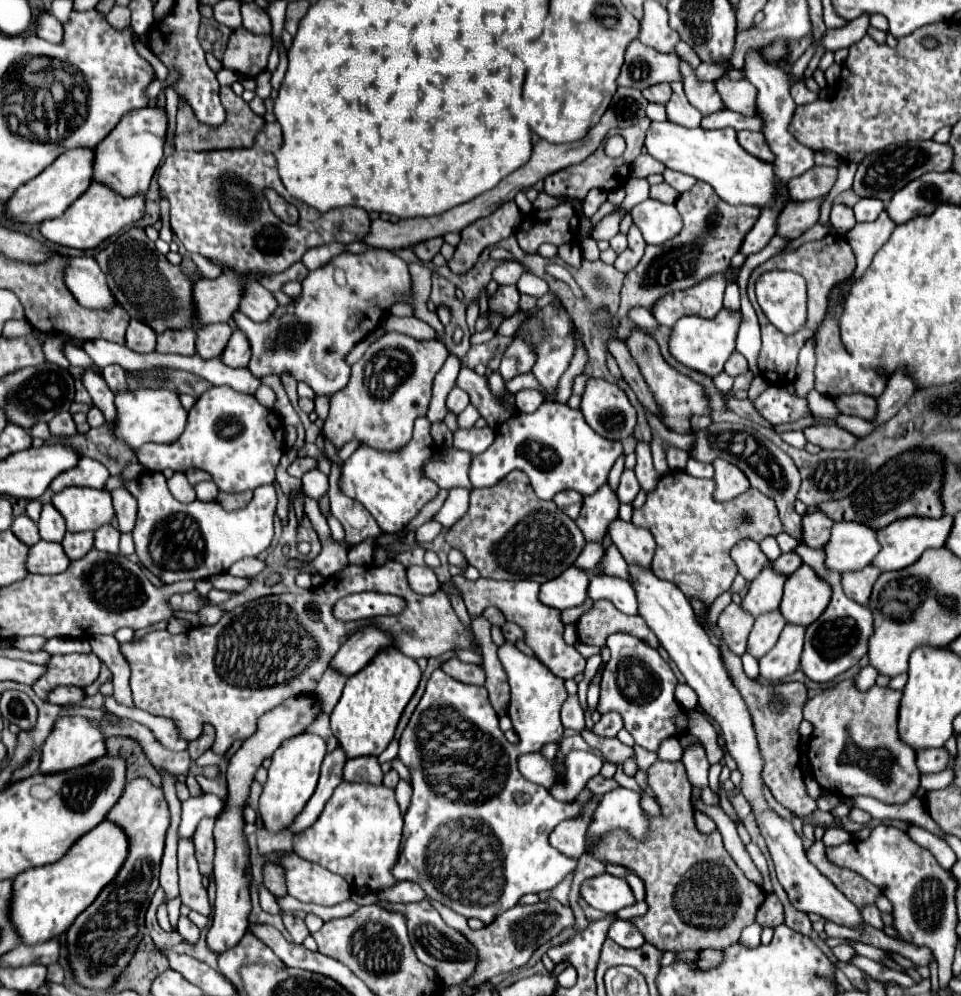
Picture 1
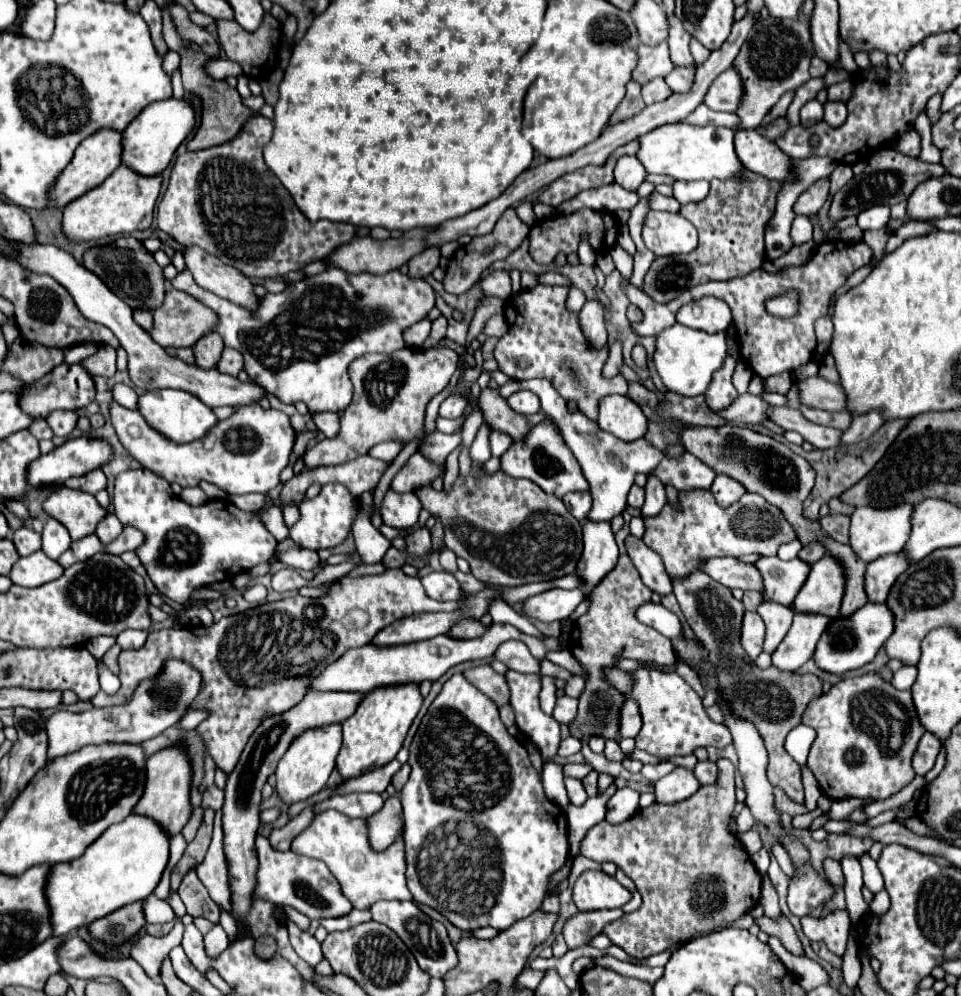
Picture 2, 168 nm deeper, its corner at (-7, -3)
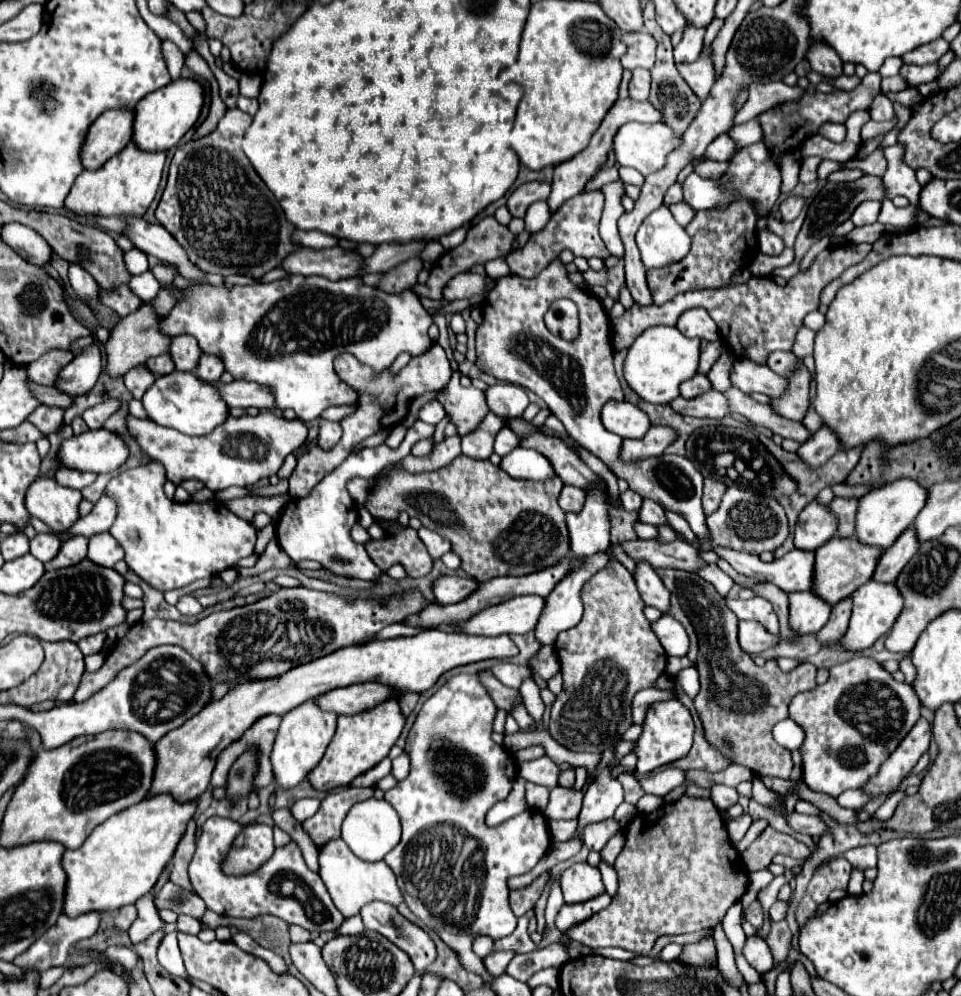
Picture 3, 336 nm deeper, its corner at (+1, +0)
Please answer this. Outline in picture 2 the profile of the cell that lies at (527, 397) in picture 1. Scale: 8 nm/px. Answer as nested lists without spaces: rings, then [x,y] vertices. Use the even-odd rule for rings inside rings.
[[[519,390],[519,392],[511,394],[511,396],[507,398],[507,404],[509,404],[515,412],[521,412],[521,414],[535,414],[535,412],[541,410],[537,396],[535,396],[533,392],[529,392],[529,390]]]

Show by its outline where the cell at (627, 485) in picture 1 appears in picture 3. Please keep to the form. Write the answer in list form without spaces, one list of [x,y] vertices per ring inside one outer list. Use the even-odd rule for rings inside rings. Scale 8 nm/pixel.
[[[627,489],[625,493],[621,493],[621,505],[623,505],[623,509],[627,509],[627,511],[637,511],[639,507],[641,507],[641,495],[637,495],[637,493],[633,493],[631,489]]]

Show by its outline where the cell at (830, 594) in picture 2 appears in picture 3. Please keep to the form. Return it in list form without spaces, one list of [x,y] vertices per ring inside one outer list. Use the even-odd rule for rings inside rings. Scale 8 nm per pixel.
[[[831,537],[829,543],[821,545],[815,551],[815,571],[813,571],[813,587],[811,591],[825,599],[829,605],[835,605],[841,601],[841,597],[851,595],[861,583],[869,581],[877,559],[881,555],[881,549],[869,549],[869,545],[857,545],[857,539],[841,539],[841,537]]]

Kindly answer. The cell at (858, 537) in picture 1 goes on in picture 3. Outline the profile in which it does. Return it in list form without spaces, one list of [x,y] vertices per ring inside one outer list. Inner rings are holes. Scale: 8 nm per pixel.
[[[909,479],[893,481],[889,485],[883,485],[881,489],[869,491],[859,499],[859,505],[857,505],[855,537],[863,545],[881,547],[881,549],[891,547],[899,537],[899,533],[903,533],[913,523],[917,513],[923,509],[925,497],[927,497],[927,489],[917,485],[917,481],[909,481]]]

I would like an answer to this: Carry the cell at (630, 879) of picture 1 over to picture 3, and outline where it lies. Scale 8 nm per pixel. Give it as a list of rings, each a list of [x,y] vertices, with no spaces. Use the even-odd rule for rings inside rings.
[[[619,830],[603,847],[600,854],[602,859],[610,865],[614,865],[616,857],[621,852],[625,842],[623,831]]]

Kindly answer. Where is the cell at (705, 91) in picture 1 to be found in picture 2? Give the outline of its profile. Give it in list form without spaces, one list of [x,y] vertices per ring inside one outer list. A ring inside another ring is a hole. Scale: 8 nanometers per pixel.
[[[673,20],[673,26],[669,30],[669,50],[671,50],[671,60],[677,66],[695,66],[693,56],[689,52],[689,32],[685,32],[683,24],[679,20]]]

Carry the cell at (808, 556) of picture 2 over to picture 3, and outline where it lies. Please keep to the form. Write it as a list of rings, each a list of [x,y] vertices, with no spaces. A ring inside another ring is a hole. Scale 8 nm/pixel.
[[[811,501],[799,515],[795,525],[795,547],[803,551],[815,551],[837,533],[837,519],[829,513],[829,507]]]

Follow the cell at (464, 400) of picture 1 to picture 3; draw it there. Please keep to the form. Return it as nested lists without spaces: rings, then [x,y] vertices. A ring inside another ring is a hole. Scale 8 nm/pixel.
[[[431,401],[419,411],[419,419],[429,425],[437,425],[443,417],[445,417],[445,407],[439,401]]]

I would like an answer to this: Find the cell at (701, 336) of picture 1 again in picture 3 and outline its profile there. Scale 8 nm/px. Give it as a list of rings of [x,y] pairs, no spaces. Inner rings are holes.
[[[655,325],[645,329],[625,359],[625,379],[631,389],[649,403],[669,403],[679,397],[679,385],[697,373],[701,339],[685,337],[677,327]]]

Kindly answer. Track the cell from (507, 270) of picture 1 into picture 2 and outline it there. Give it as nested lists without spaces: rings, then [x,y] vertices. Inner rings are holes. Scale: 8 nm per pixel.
[[[497,270],[487,274],[485,278],[479,280],[479,288],[483,296],[497,296],[497,298],[507,298],[511,296],[511,278],[509,272]]]

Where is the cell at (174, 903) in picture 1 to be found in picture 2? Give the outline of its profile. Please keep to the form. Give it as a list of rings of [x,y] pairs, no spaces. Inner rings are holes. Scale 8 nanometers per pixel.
[[[177,920],[175,928],[163,938],[153,938],[153,936],[145,934],[131,946],[131,958],[135,958],[143,966],[143,970],[147,972],[149,978],[159,980],[161,962],[171,952],[171,948],[181,944],[184,929],[185,926],[181,924],[181,920]]]

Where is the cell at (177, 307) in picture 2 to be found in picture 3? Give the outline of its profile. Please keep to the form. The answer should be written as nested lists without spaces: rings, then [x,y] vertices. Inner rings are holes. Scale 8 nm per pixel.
[[[141,305],[141,309],[137,309],[137,313],[131,313],[129,317],[121,319],[113,329],[111,329],[111,337],[107,341],[107,355],[109,355],[109,363],[107,363],[107,371],[109,375],[125,375],[129,371],[129,367],[141,365],[145,363],[149,357],[157,357],[161,353],[167,353],[171,347],[171,337],[165,335],[159,329],[161,323],[161,315],[155,313],[153,305]]]

